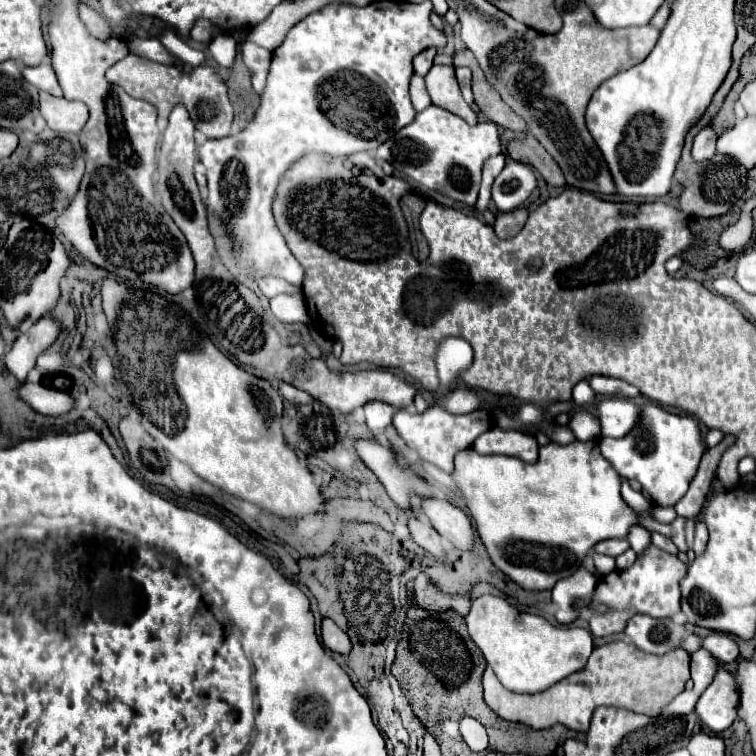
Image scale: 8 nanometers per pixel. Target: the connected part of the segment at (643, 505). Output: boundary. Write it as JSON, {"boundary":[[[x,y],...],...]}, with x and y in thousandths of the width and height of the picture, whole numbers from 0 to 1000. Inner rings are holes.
{"boundary":[[[821,632],[821,653],[824,653],[824,661],[837,672],[837,675],[845,675],[845,677],[856,677],[856,672],[861,669],[861,664],[845,664],[848,661],[848,653],[843,653],[832,638],[827,632]]]}

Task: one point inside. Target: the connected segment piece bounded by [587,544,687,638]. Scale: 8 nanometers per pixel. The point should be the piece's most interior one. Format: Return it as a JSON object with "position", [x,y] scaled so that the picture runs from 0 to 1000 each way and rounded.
{"position":[861,775]}

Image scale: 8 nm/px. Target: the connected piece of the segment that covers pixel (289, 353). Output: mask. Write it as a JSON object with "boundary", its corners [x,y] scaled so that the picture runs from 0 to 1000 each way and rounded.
{"boundary":[[[348,452],[348,458],[343,458],[343,463],[332,463],[332,468],[327,468],[327,471],[329,471],[327,479],[332,479],[337,487],[364,495],[374,505],[388,508],[396,516],[403,516],[417,529],[427,532],[433,540],[446,542],[451,548],[459,548],[467,540],[480,537],[483,532],[491,532],[491,529],[504,529],[522,540],[538,540],[546,532],[546,524],[552,519],[546,511],[541,511],[538,505],[533,505],[530,500],[525,500],[522,495],[517,495],[512,489],[478,489],[478,492],[443,495],[430,484],[427,476],[411,474],[401,458],[372,458],[369,452],[364,458],[358,458],[358,455]]]}

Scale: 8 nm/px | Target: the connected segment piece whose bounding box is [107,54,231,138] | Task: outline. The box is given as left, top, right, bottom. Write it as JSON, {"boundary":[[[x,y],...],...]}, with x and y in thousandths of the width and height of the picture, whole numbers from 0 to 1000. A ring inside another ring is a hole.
{"boundary":[[[168,71],[163,79],[142,93],[142,106],[160,114],[171,127],[200,135],[208,143],[210,156],[216,159],[224,153],[229,138],[245,138],[258,169],[274,183],[295,183],[306,169],[306,159],[300,159],[300,140],[306,140],[300,130],[300,116],[295,108],[287,111],[282,93],[276,93],[274,87],[263,87],[253,98],[242,98],[231,87],[216,87],[181,71]]]}

